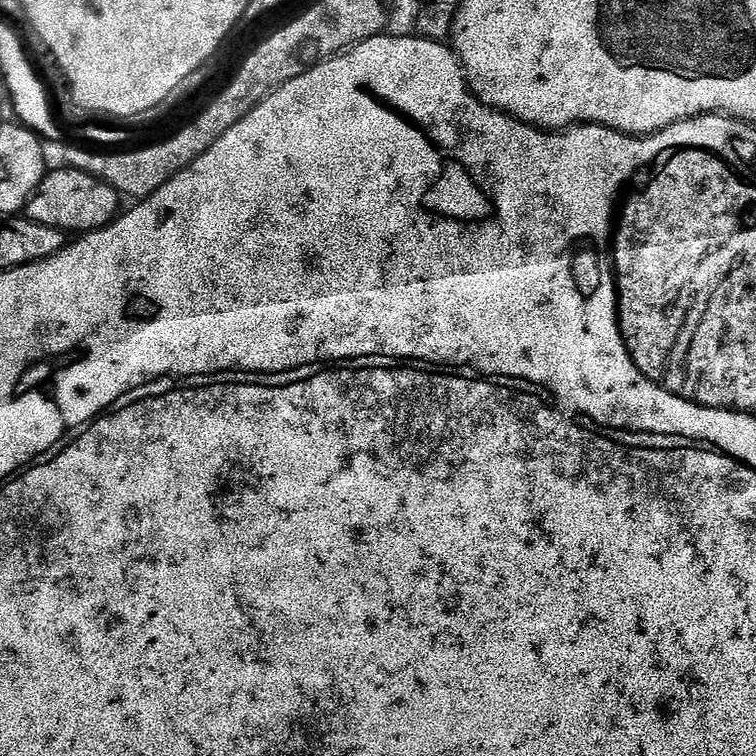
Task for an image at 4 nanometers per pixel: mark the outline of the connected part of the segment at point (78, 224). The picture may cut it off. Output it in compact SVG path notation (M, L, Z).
M60 166L57 172L49 171L44 181L36 187L28 202L26 216L34 223L59 228L65 234L87 234L111 224L121 211L120 203L120 193L105 180L77 168Z

